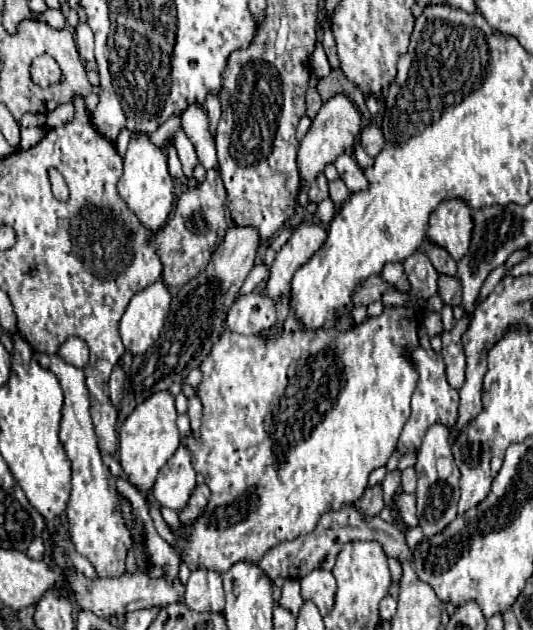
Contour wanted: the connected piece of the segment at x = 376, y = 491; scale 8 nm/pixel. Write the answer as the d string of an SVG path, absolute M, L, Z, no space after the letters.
M381 486L375 488L367 488L363 498L359 500L357 508L359 512L363 512L363 516L377 516L383 510L383 496L381 496Z

